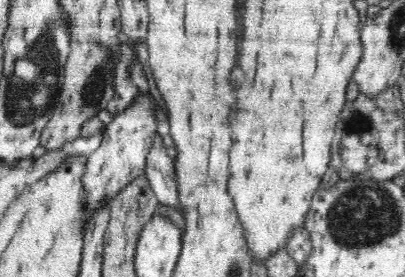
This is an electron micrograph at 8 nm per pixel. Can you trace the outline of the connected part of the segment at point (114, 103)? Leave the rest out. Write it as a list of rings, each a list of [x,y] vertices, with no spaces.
[[[113,57],[112,64],[114,64],[114,95],[107,103],[106,109],[115,115],[127,110],[135,102],[135,98],[139,96],[139,87],[133,83],[125,60]]]

